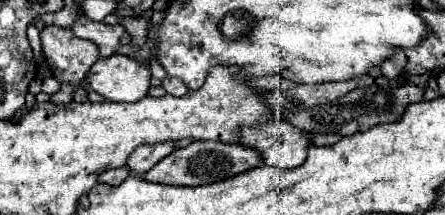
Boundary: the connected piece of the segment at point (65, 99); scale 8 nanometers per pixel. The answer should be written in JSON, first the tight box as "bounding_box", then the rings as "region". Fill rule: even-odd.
{"bounding_box":[40,26,98,106],"region":[[[44,26],[40,30],[40,42],[42,42],[42,52],[46,56],[46,62],[54,74],[54,78],[58,78],[58,82],[62,84],[60,92],[56,92],[50,98],[50,102],[56,106],[68,104],[72,100],[72,92],[80,86],[80,82],[84,80],[90,66],[98,60],[98,48],[94,42],[82,40],[82,38],[74,36],[68,28],[60,28],[60,26]]]}

